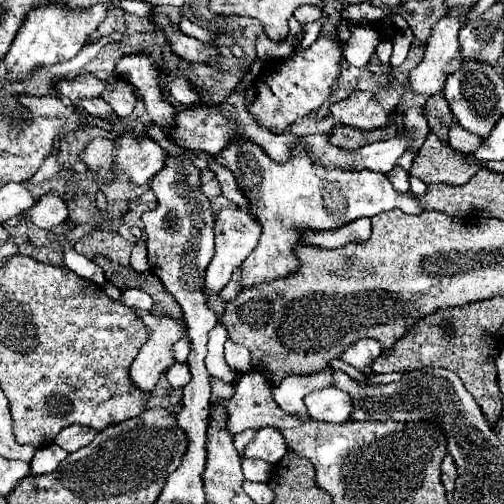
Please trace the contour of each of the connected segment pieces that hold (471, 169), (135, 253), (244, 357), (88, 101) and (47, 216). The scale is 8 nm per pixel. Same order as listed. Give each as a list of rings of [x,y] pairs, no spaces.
[[[428,134],[426,142],[418,150],[410,176],[420,178],[426,184],[446,182],[446,184],[464,184],[480,168],[486,168],[482,162],[466,160],[468,156],[460,150],[454,150],[450,144],[442,142],[436,134]]]
[[[136,244],[134,250],[132,250],[132,256],[130,256],[130,266],[136,270],[136,272],[146,272],[150,266],[148,266],[148,260],[146,260],[146,244]]]
[[[228,339],[224,344],[225,360],[236,370],[240,372],[248,372],[252,368],[251,366],[251,353],[248,352],[248,348],[240,346],[240,344]]]
[[[84,98],[84,100],[76,100],[76,106],[86,110],[88,114],[94,114],[94,116],[110,116],[114,114],[112,108],[102,100],[102,98]]]
[[[48,192],[48,194],[40,196],[38,202],[30,208],[28,218],[38,228],[52,230],[52,228],[60,226],[64,220],[68,220],[68,208],[66,208],[64,200],[58,194]]]

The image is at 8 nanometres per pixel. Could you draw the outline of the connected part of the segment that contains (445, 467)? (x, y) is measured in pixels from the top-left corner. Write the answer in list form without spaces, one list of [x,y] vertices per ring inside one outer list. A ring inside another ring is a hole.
[[[446,454],[444,462],[442,462],[442,484],[446,488],[446,492],[454,490],[454,480],[456,480],[456,466],[450,454]]]

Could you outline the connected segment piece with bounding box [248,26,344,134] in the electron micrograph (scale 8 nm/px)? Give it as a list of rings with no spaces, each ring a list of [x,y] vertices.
[[[338,26],[334,30],[322,30],[318,40],[302,52],[292,52],[286,58],[270,60],[264,64],[264,70],[256,78],[256,100],[250,102],[248,110],[256,116],[258,124],[266,130],[284,132],[292,122],[304,118],[318,110],[328,98],[332,84],[340,76],[340,60],[342,60],[342,44],[338,42]]]

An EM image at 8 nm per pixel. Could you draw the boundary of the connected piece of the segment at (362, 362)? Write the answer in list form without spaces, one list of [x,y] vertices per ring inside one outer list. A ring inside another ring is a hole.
[[[362,338],[360,342],[354,342],[352,346],[348,346],[348,350],[344,350],[342,360],[352,364],[354,368],[368,368],[374,358],[378,358],[382,354],[382,346],[380,342],[376,342],[374,338]]]

